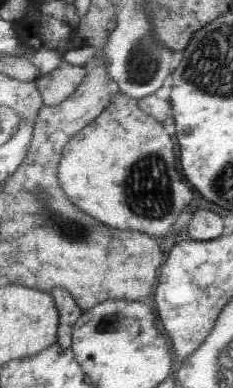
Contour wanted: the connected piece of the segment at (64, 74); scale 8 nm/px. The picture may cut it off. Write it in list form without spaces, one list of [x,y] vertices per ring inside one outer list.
[[[64,60],[52,73],[41,75],[34,82],[43,94],[45,105],[54,107],[66,101],[84,83],[88,72],[87,67],[72,65]]]

